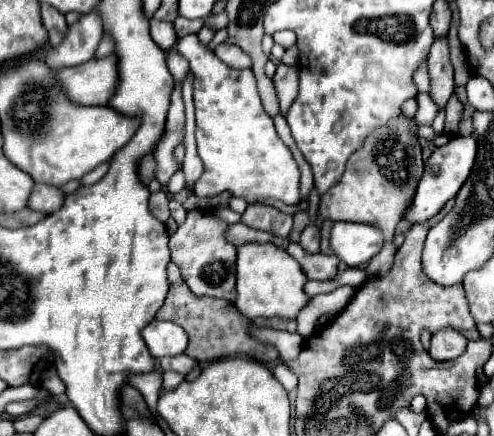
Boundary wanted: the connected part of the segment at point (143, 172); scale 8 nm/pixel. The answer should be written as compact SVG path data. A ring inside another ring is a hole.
M146 155L140 159L140 179L145 184L148 185L156 175L156 159L152 155Z

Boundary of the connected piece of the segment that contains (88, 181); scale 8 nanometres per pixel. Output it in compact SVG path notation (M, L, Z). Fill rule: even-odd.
M110 161L103 163L96 167L94 171L91 171L90 173L86 174L84 177L82 177L81 186L91 185L99 181L108 171L110 165Z

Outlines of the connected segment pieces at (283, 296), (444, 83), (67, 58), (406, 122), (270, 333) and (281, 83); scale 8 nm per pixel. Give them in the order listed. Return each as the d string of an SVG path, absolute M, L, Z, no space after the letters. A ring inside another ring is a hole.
M248 243L246 247L238 247L236 271L238 271L236 307L250 321L258 317L264 319L282 317L286 321L296 319L298 313L310 303L310 297L304 293L306 275L302 267L280 247L274 247L270 243L264 245Z
M436 39L430 57L428 57L428 75L430 75L430 91L428 95L436 103L438 109L444 109L450 95L454 93L454 69L448 57L448 41Z
M86 13L82 15L74 25L68 27L68 33L66 33L66 39L58 45L58 47L52 47L46 55L46 63L48 67L52 67L54 71L58 69L64 69L64 67L70 67L70 65L82 65L86 61L90 61L94 57L94 51L98 47L102 39L102 21L98 17L98 13Z
M398 115L394 119L390 119L388 125L382 125L378 129L374 129L374 133L370 133L362 147L350 155L348 163L346 163L346 171L342 175L342 179L320 197L320 207L318 207L318 221L330 219L330 221L358 221L358 223L376 223L376 227L380 227L384 231L384 239L392 241L394 237L394 229L398 225L398 221L404 215L404 209L408 207L410 199L414 197L416 185L422 177L424 171L424 161L422 161L422 145L418 139L418 121L414 117L404 117Z
M252 325L250 335L262 343L270 343L270 345L278 347L282 361L296 359L298 353L302 351L302 343L304 343L304 339L298 333L288 333L288 331L280 331L280 329L272 329L272 327Z
M280 63L272 81L274 81L274 87L276 87L278 101L280 101L280 115L286 117L290 103L298 95L298 67L290 67L290 65Z

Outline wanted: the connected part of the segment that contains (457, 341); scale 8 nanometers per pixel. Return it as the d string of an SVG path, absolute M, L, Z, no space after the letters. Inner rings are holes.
M446 327L446 329L440 329L432 335L432 343L430 343L428 353L436 361L450 361L450 359L460 357L466 351L466 345L468 345L468 339L460 331Z

